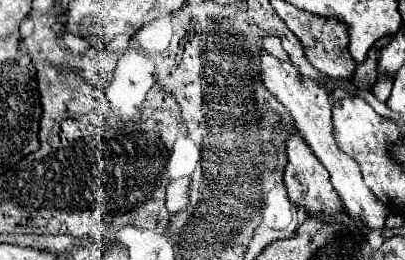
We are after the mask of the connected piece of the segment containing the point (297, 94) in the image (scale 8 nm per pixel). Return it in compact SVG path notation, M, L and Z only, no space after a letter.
M262 49L262 77L264 77L266 89L270 93L274 93L282 101L282 105L290 111L300 135L306 139L312 153L318 157L318 161L330 173L330 181L332 181L336 193L340 195L340 199L344 201L344 207L350 211L350 215L354 219L358 219L362 225L366 225L370 231L382 229L386 215L388 215L388 207L384 203L380 203L378 199L374 199L374 193L364 185L358 163L354 163L354 159L350 159L350 155L342 153L342 149L336 145L334 125L332 125L332 103L330 103L326 87L320 85L316 79L300 75L300 71L292 63L278 61L264 49Z

